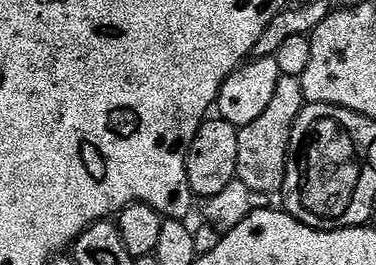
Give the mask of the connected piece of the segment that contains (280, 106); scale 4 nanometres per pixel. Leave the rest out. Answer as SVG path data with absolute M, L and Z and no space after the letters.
M283 77L279 87L275 87L275 99L255 123L240 126L237 131L239 139L239 159L237 160L236 180L242 181L254 194L273 193L285 183L285 162L289 160L289 140L293 134L293 124L297 116L305 110L307 102L303 95L300 77Z

